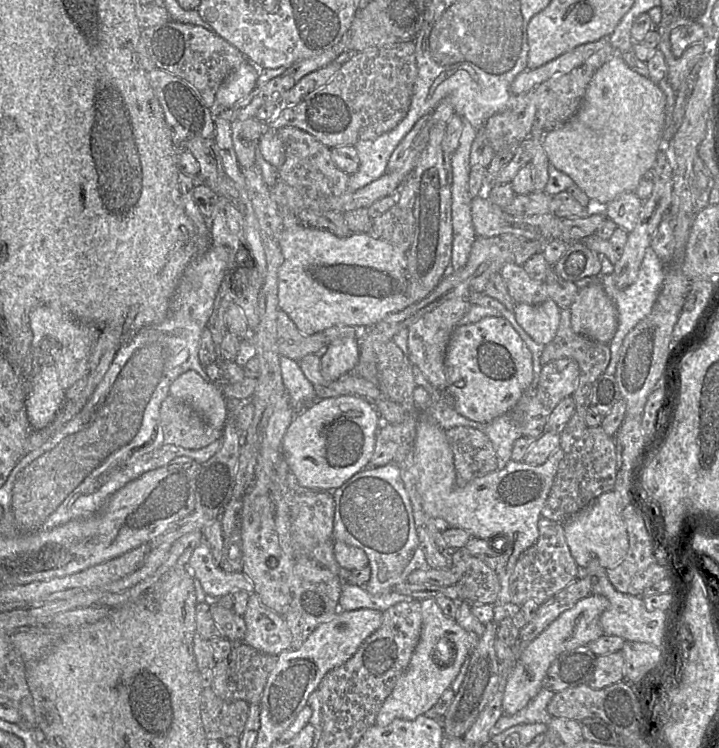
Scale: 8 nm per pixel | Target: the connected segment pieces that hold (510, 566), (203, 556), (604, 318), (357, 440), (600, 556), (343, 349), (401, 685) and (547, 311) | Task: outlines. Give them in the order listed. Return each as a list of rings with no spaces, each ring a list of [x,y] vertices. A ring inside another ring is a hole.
[[[417,386],[413,399],[421,411],[417,423],[413,463],[423,508],[440,524],[463,528],[472,537],[489,541],[490,547],[498,553],[495,572],[499,577],[500,592],[496,605],[510,605],[510,577],[520,555],[539,537],[538,521],[541,511],[565,453],[558,447],[545,463],[538,466],[510,460],[502,470],[475,478],[460,487],[456,483],[453,452],[445,430],[426,413],[427,407],[431,405],[428,391]],[[498,549],[503,549],[504,552],[499,552]]]
[[[203,540],[188,561],[191,575],[197,578],[209,599],[218,599],[229,592],[254,592],[252,581],[242,571],[226,572],[214,561],[209,546]]]
[[[599,279],[580,289],[569,309],[575,333],[606,344],[612,340],[618,326],[617,309]]]
[[[342,395],[315,400],[297,413],[287,428],[283,455],[300,486],[332,493],[369,466],[381,425],[376,407],[362,397]]]
[[[612,490],[598,496],[563,523],[565,539],[580,569],[585,569],[592,559],[597,559],[605,569],[615,568],[625,559],[629,541],[622,516],[624,508],[618,493]]]
[[[352,337],[341,338],[320,353],[321,375],[327,381],[334,381],[353,372],[359,360],[359,340]]]
[[[434,599],[420,600],[422,629],[409,665],[397,680],[391,694],[376,716],[376,725],[387,726],[394,719],[415,720],[434,707],[443,692],[457,677],[462,664],[470,655],[468,633],[442,612]]]
[[[548,298],[539,305],[516,304],[513,313],[519,325],[538,344],[547,345],[556,336],[561,309]]]

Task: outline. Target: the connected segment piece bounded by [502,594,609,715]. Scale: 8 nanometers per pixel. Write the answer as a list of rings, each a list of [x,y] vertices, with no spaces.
[[[590,594],[579,600],[572,609],[560,614],[524,649],[507,679],[502,701],[503,714],[516,714],[538,694],[543,687],[548,668],[561,653],[578,646],[588,645],[604,634],[600,617],[608,606],[609,601],[606,597]]]

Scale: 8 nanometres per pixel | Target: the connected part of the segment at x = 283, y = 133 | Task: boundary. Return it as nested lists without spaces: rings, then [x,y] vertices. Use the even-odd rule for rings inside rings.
[[[292,126],[278,130],[285,148],[285,161],[278,169],[281,180],[299,189],[314,189],[325,196],[340,196],[347,191],[350,175],[341,171],[331,157],[331,149],[311,134]]]

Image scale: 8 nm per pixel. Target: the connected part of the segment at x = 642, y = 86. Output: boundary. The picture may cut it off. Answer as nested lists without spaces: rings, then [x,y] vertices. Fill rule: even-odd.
[[[615,55],[601,67],[599,67],[591,81],[589,82],[585,91],[583,101],[577,112],[562,126],[551,130],[543,137],[543,147],[549,159],[558,170],[567,174],[572,178],[574,184],[581,188],[586,195],[596,203],[597,208],[604,207],[608,202],[613,200],[617,195],[623,192],[634,192],[642,175],[650,170],[656,161],[656,156],[662,147],[662,133],[665,123],[665,95],[656,83],[651,81],[648,77],[644,77],[637,72],[630,69],[621,55]]]

